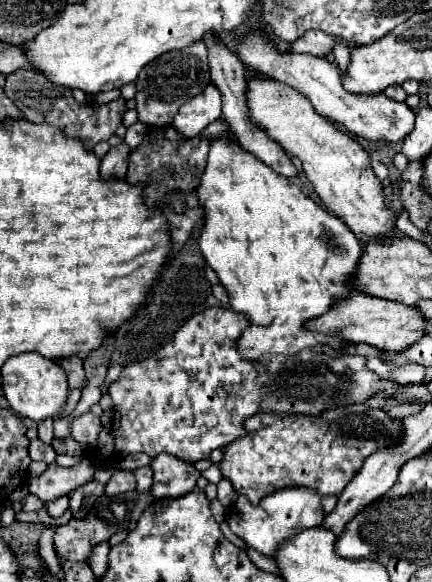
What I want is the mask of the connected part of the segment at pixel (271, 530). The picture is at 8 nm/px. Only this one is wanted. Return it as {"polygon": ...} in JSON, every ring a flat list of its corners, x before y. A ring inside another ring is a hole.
{"polygon":[[285,488,285,492,275,492,273,496,261,500,261,504,257,506,249,504,245,496,239,496,237,502,229,508,227,524,233,534,247,542,247,546,265,556,275,556,283,542,291,540,297,532,319,526,323,518,325,514,321,510,321,498,317,496,317,492,305,492,305,488]]}

